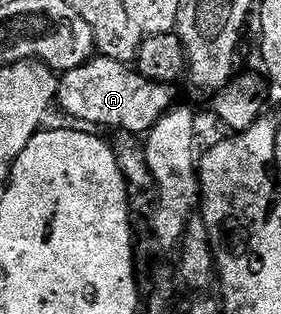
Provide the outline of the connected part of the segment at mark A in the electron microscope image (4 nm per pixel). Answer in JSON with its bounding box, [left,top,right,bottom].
[55,56,177,136]

